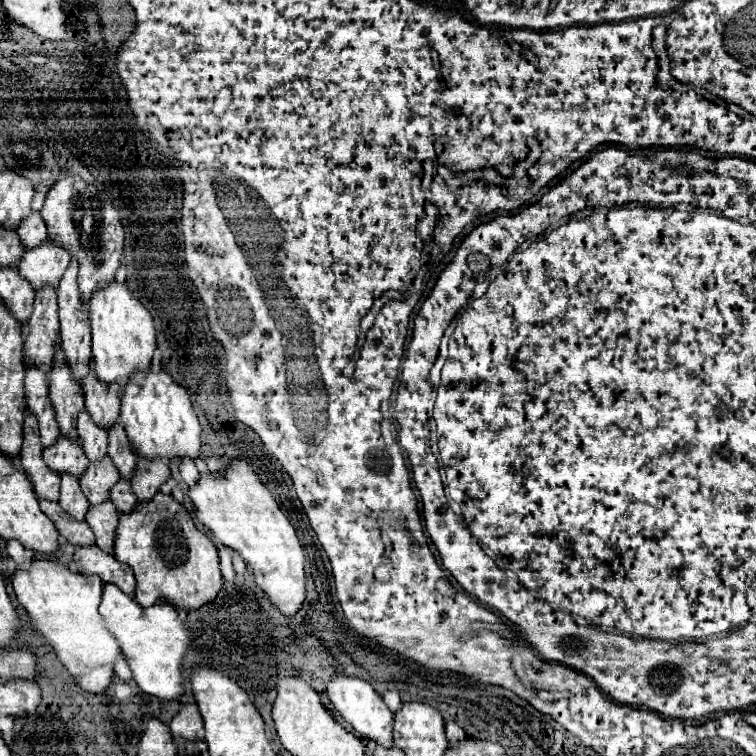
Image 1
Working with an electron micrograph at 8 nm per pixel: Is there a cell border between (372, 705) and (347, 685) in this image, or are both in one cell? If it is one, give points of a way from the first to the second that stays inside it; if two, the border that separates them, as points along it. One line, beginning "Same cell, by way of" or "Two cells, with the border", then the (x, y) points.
Same cell, by way of (360, 704)

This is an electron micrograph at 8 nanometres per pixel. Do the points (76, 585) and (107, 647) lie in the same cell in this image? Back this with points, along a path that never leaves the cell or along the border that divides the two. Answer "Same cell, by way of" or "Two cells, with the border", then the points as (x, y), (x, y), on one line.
Same cell, by way of (81, 618)

